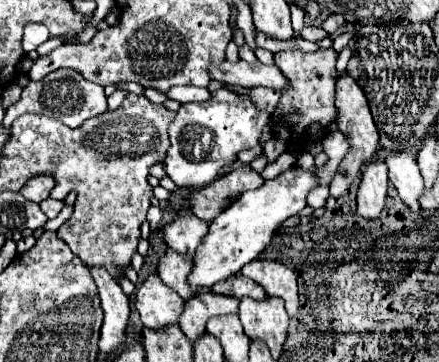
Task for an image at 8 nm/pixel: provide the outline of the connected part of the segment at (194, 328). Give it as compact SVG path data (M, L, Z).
M209 289L195 295L191 301L185 301L183 313L179 315L179 327L189 341L195 341L205 331L205 323L215 315L237 313L239 301L235 297L219 297Z

